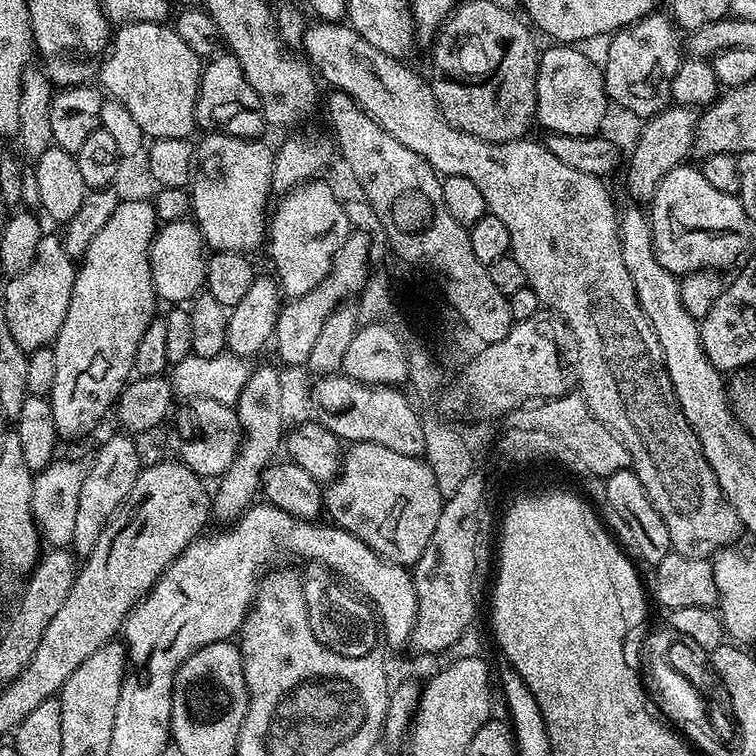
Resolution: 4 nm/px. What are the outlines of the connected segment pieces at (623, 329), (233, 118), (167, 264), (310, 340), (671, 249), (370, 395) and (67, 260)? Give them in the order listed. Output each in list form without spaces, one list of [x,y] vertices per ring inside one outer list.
[[[347,22],[312,23],[309,23],[304,29],[302,52],[310,61],[311,67],[322,77],[322,80],[322,75],[324,75],[325,82],[332,84],[328,86],[331,86],[335,91],[346,93],[350,98],[354,98],[357,106],[370,118],[374,118],[374,122],[378,122],[378,126],[382,130],[386,130],[386,134],[398,138],[398,142],[402,142],[402,146],[406,146],[406,150],[414,150],[414,154],[426,158],[426,162],[430,162],[430,166],[441,177],[461,176],[462,178],[470,178],[470,182],[474,182],[474,186],[478,186],[479,192],[482,193],[482,198],[486,198],[486,206],[489,213],[497,216],[506,226],[506,230],[510,230],[510,242],[512,243],[510,254],[518,262],[518,266],[522,266],[522,274],[524,275],[527,287],[532,288],[534,294],[538,294],[541,305],[545,309],[553,308],[564,319],[565,326],[572,331],[572,336],[576,339],[576,372],[580,375],[579,395],[584,397],[586,406],[591,410],[593,418],[605,424],[622,442],[622,446],[626,446],[628,462],[633,474],[638,478],[638,482],[642,482],[642,490],[646,490],[646,494],[650,498],[654,510],[658,510],[658,514],[662,514],[662,522],[666,522],[666,530],[670,530],[672,551],[683,556],[689,556],[690,558],[707,560],[715,557],[720,549],[735,545],[737,543],[736,535],[741,535],[742,532],[740,520],[736,516],[736,511],[730,506],[730,502],[722,494],[722,490],[718,486],[718,478],[714,478],[714,470],[710,470],[710,462],[706,462],[706,458],[702,454],[702,446],[698,442],[698,438],[694,434],[690,422],[686,422],[686,418],[680,409],[680,403],[676,400],[672,383],[668,377],[668,371],[664,365],[664,351],[658,342],[658,334],[654,334],[652,323],[646,318],[646,314],[640,308],[640,303],[634,290],[634,282],[630,278],[630,270],[626,270],[626,258],[622,258],[618,207],[616,208],[611,194],[608,193],[607,186],[604,185],[607,183],[599,176],[582,174],[582,170],[573,170],[572,167],[565,166],[558,158],[554,158],[554,154],[550,154],[550,150],[543,143],[535,144],[532,138],[508,140],[504,144],[491,144],[488,140],[480,140],[476,136],[471,136],[462,130],[458,130],[441,114],[438,102],[432,93],[431,83],[425,77],[423,80],[414,69],[407,68],[401,59],[388,54],[382,54],[382,50],[377,50],[374,46],[370,46],[370,42],[366,42],[366,38],[362,38],[362,34],[358,34],[352,29],[352,25]]]
[[[217,54],[203,65],[200,73],[200,89],[196,99],[196,122],[208,132],[224,132],[243,140],[263,137],[266,129],[262,102],[254,94],[254,86],[246,82],[246,74],[231,54]]]
[[[191,219],[160,224],[152,249],[148,251],[152,281],[157,297],[168,306],[184,306],[196,299],[205,287],[206,245],[200,227]]]
[[[357,230],[349,231],[344,239],[344,245],[338,250],[338,254],[332,263],[332,269],[326,274],[322,282],[310,294],[293,299],[281,307],[276,323],[274,333],[274,349],[280,355],[280,360],[290,367],[296,368],[307,365],[310,358],[310,349],[314,347],[314,341],[318,338],[318,333],[322,331],[322,325],[326,318],[335,308],[341,307],[343,296],[355,297],[360,294],[368,280],[370,273],[368,250],[371,246],[371,240],[364,232]]]
[[[685,162],[679,164],[662,182],[658,182],[654,198],[650,201],[652,221],[652,246],[658,262],[677,278],[689,272],[724,270],[740,255],[749,251],[750,223],[737,195],[722,194],[702,178],[699,167]]]
[[[324,374],[316,378],[310,398],[317,414],[317,421],[330,430],[341,441],[349,443],[374,442],[388,450],[397,451],[406,457],[423,457],[425,452],[425,430],[421,417],[410,406],[407,398],[394,386],[358,383],[343,374]]]
[[[44,234],[40,237],[38,254],[30,270],[7,281],[2,306],[6,310],[6,322],[10,322],[10,334],[24,352],[49,347],[56,335],[62,332],[62,322],[70,306],[77,271],[77,261],[64,249],[63,239],[59,235]]]

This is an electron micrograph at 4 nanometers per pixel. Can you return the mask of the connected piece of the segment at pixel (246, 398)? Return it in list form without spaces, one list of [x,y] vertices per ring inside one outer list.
[[[264,364],[249,373],[246,386],[234,405],[236,417],[239,418],[241,441],[236,451],[234,461],[217,479],[218,484],[211,497],[213,519],[229,524],[252,506],[257,499],[260,486],[260,477],[265,469],[277,457],[279,446],[281,449],[284,440],[284,386],[277,370]]]

